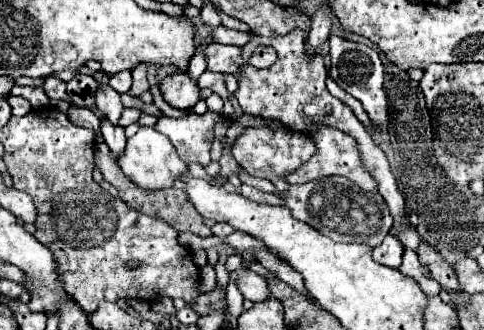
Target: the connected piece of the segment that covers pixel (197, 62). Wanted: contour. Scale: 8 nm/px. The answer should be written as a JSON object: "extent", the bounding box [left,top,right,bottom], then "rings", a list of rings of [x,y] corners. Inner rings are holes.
{"extent":[187,34,213,80],"rings":[[[209,34],[209,36],[205,36],[205,38],[199,42],[199,46],[196,49],[195,55],[189,63],[187,74],[189,74],[189,76],[195,80],[197,80],[199,76],[207,69],[206,59],[204,56],[204,49],[207,44],[213,44],[213,40],[211,40],[211,34]]]}

